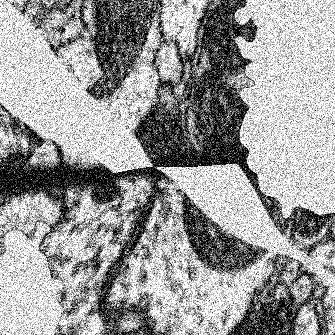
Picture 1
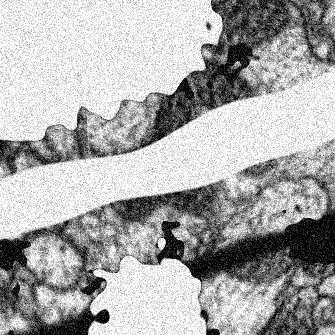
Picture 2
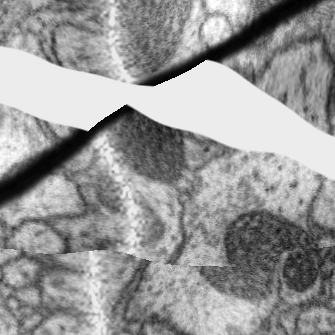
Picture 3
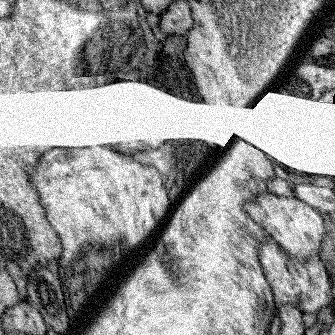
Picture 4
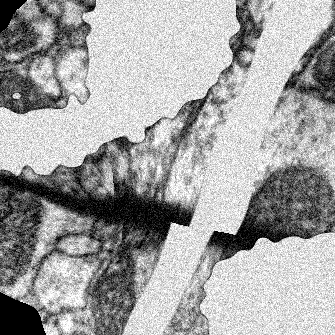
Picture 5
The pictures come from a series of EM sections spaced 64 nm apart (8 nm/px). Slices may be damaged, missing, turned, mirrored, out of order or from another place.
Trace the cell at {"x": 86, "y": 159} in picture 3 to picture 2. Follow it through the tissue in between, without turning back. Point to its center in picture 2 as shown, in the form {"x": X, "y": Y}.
{"x": 56, "y": 139}

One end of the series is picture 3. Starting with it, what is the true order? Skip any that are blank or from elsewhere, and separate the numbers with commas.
3, 5, 1, 4, 2

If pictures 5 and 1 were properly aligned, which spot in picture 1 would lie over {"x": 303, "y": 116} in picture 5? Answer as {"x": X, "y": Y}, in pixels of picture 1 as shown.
{"x": 184, "y": 306}

